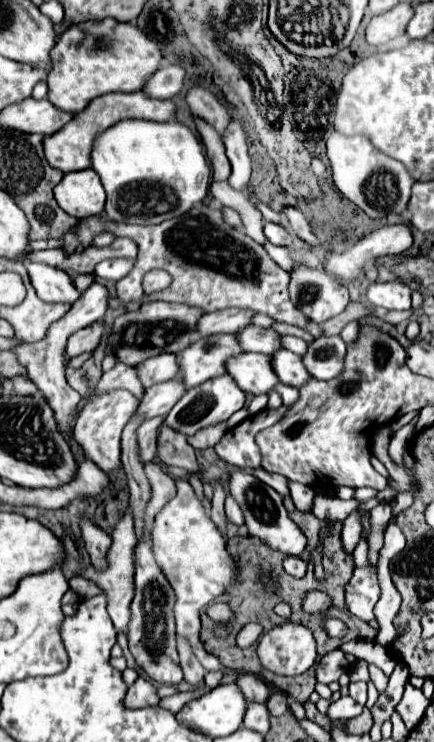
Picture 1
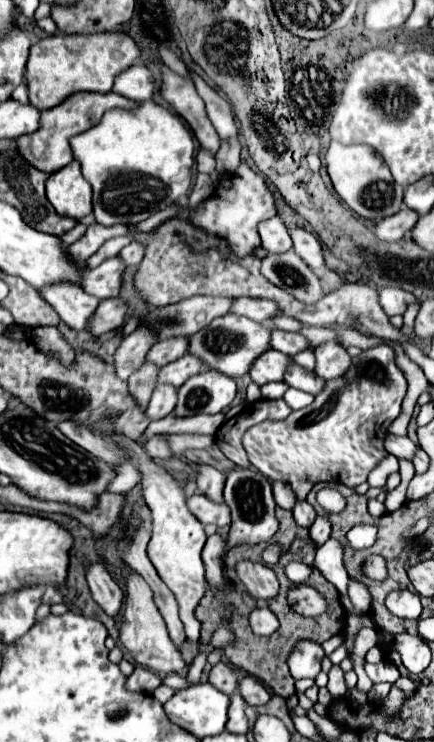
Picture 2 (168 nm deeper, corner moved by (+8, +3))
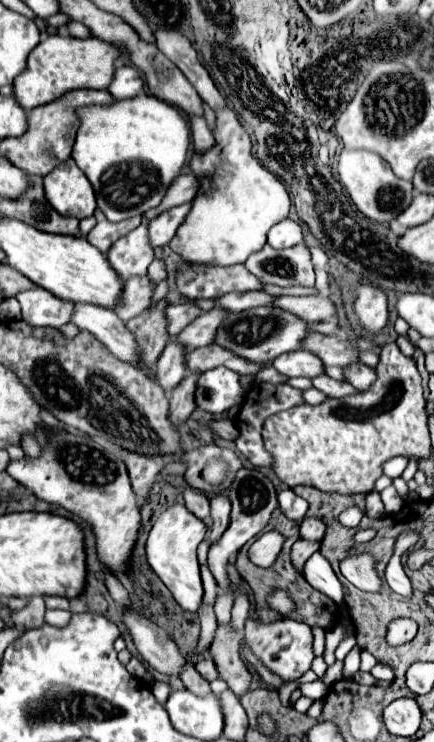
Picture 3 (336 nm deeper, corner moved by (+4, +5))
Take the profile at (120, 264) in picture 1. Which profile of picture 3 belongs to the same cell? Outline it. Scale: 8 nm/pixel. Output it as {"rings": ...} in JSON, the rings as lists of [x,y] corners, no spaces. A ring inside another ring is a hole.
{"rings":[[[171,208],[167,212],[163,212],[161,216],[157,216],[151,224],[149,224],[149,244],[153,248],[165,246],[171,242],[171,238],[175,236],[179,224],[183,224],[185,216],[189,214],[191,208]]]}

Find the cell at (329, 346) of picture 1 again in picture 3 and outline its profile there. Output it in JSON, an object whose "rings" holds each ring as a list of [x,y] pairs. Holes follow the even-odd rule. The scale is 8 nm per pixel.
{"rings":[[[353,362],[349,366],[343,366],[343,376],[345,382],[355,386],[357,390],[367,390],[369,384],[373,384],[375,380],[375,370],[365,366],[363,362]]]}

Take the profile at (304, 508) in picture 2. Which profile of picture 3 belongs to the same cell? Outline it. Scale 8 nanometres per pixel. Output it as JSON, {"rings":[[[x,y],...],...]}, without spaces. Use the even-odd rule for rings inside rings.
{"rings":[[[305,516],[299,526],[301,526],[301,538],[305,540],[321,540],[325,536],[325,524],[321,518]]]}

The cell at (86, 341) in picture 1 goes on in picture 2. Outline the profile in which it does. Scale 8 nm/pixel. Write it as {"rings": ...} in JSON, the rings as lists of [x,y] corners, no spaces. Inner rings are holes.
{"rings":[[[105,298],[101,300],[93,320],[91,320],[91,334],[103,336],[107,332],[117,330],[123,324],[123,318],[127,314],[127,300],[125,298]]]}

